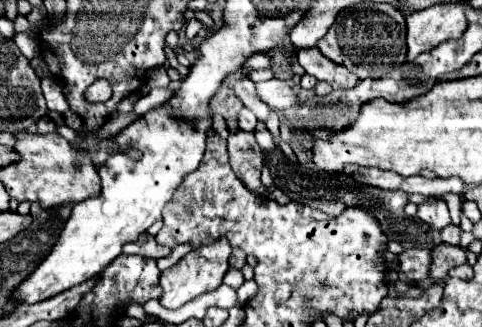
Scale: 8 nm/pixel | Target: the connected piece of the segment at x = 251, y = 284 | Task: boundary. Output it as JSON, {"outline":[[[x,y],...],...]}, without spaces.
{"outline":[[[245,280],[243,285],[237,290],[238,300],[241,306],[244,306],[250,299],[252,299],[258,291],[258,286],[255,281]]]}

